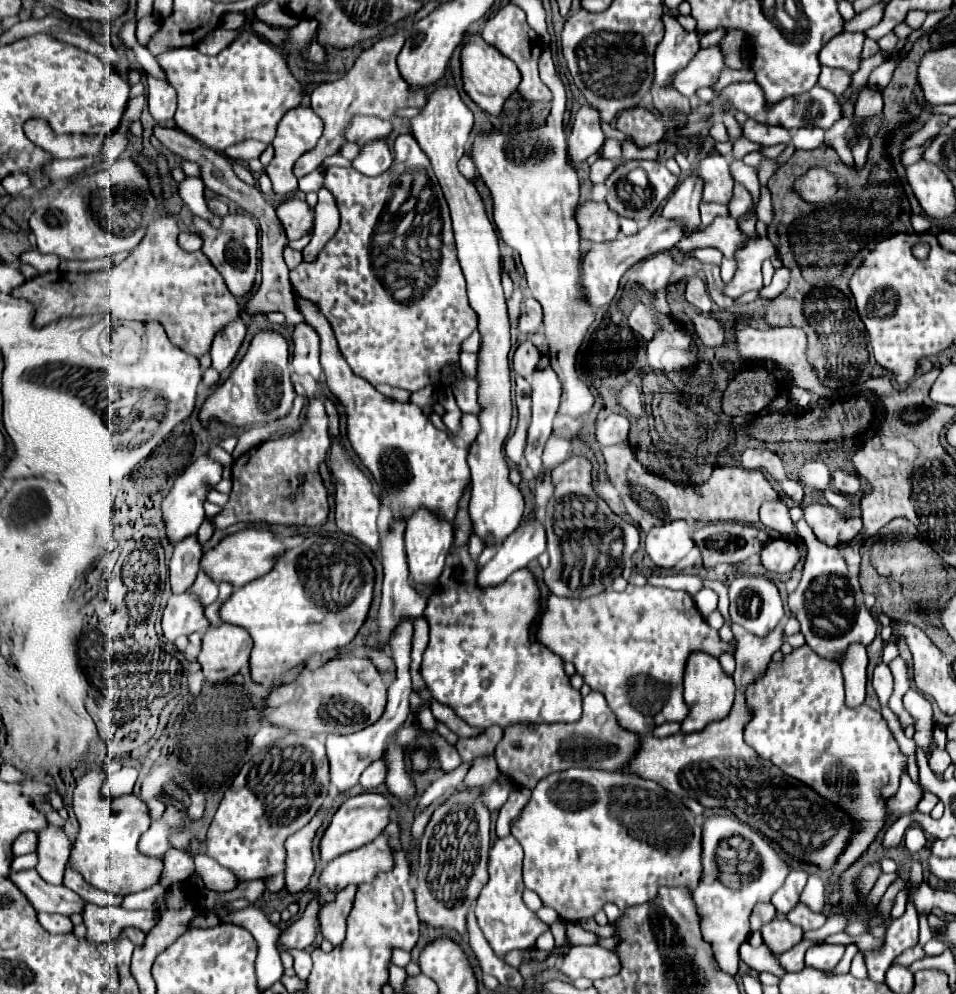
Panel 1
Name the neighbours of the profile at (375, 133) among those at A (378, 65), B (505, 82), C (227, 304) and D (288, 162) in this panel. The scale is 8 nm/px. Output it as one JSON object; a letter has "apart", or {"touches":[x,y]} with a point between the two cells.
{"A":{"touches":[366,115]},"B":"apart","C":"apart","D":"apart"}

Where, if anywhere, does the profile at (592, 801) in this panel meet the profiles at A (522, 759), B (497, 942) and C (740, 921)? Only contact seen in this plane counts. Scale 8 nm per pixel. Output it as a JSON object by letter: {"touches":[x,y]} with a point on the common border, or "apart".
{"A":{"touches":[580,767]},"B":{"touches":[520,845]},"C":{"touches":[701,857]}}

